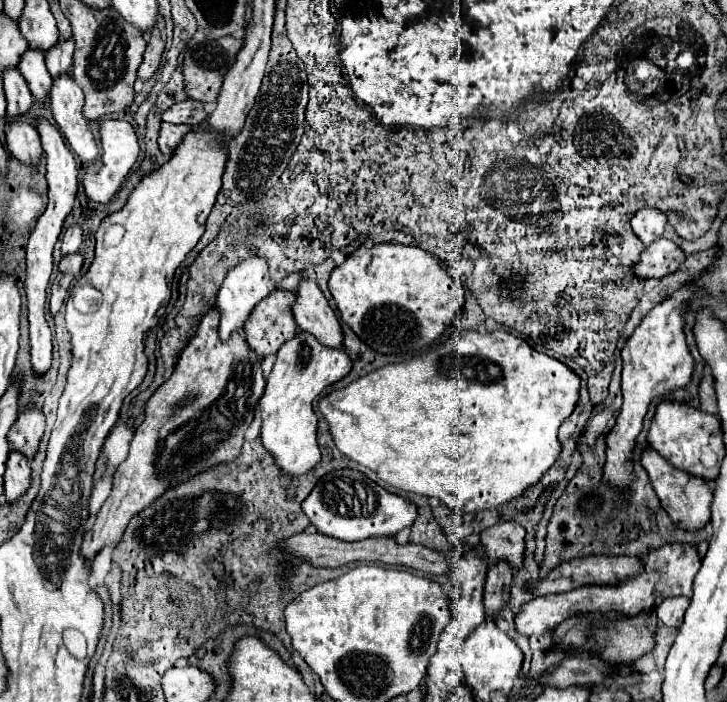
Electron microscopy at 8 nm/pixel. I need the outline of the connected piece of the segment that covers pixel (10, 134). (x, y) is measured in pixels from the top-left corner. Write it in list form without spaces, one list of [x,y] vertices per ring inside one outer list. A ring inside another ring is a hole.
[[[15,119],[9,121],[5,127],[5,141],[9,147],[9,153],[19,159],[19,161],[29,161],[35,163],[43,151],[41,151],[41,143],[39,143],[39,133],[37,129],[27,123],[25,119]]]

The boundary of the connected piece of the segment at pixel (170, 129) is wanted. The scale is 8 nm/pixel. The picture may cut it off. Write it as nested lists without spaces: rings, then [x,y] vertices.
[[[161,123],[161,131],[159,131],[159,149],[165,157],[169,157],[173,153],[173,149],[177,147],[177,143],[183,139],[185,131],[189,131],[187,125],[171,125],[171,123]]]

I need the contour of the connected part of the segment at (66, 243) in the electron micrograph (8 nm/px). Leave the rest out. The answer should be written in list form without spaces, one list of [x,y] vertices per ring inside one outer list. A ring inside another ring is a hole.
[[[71,225],[65,229],[63,233],[63,241],[61,241],[61,251],[63,255],[69,255],[69,253],[75,253],[79,251],[79,245],[81,245],[81,227],[79,225]]]

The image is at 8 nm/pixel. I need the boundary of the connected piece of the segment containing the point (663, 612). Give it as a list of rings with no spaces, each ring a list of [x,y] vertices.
[[[671,597],[671,599],[665,599],[655,611],[659,621],[665,623],[667,627],[681,627],[687,607],[689,607],[687,597]]]

